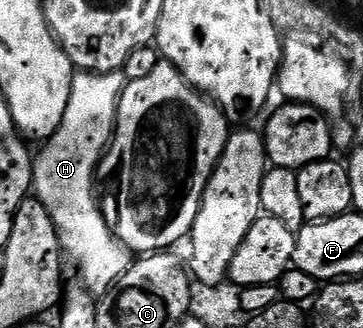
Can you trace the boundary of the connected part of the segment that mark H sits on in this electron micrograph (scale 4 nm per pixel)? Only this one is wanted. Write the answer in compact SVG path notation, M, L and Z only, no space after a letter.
M79 72L71 79L71 95L69 96L69 104L65 108L65 116L61 120L61 124L57 128L57 132L42 143L43 151L40 154L36 153L33 158L33 194L34 197L39 199L44 208L49 212L49 216L53 220L53 224L59 230L59 244L68 259L71 258L79 265L79 274L81 277L82 285L86 286L92 294L102 296L107 289L110 291L112 287L118 283L119 279L123 277L123 273L131 266L133 261L132 251L127 249L127 245L121 239L116 238L114 230L111 225L105 220L103 215L103 207L100 199L97 197L97 182L95 186L95 174L97 178L97 171L100 169L104 153L108 146L111 145L111 135L115 133L115 117L119 111L119 98L123 95L123 89L127 86L129 79L126 74L116 72L114 74L92 74L90 72Z

